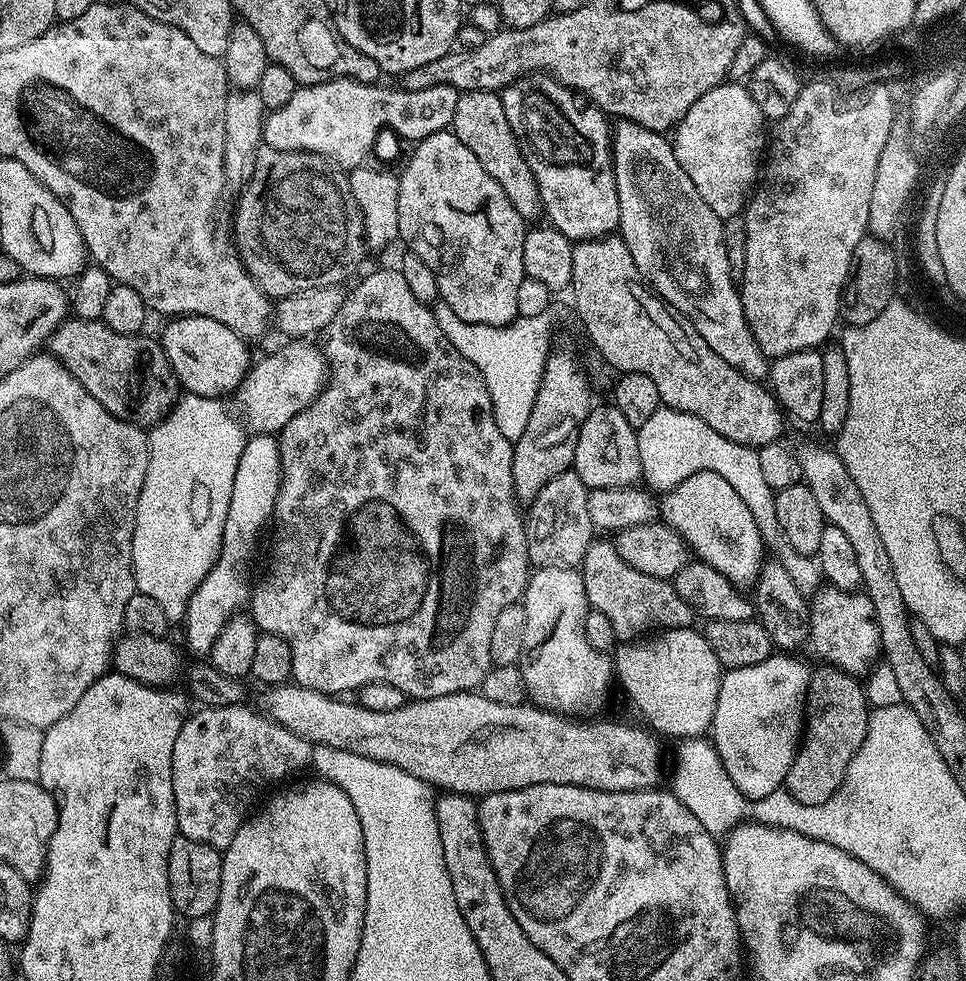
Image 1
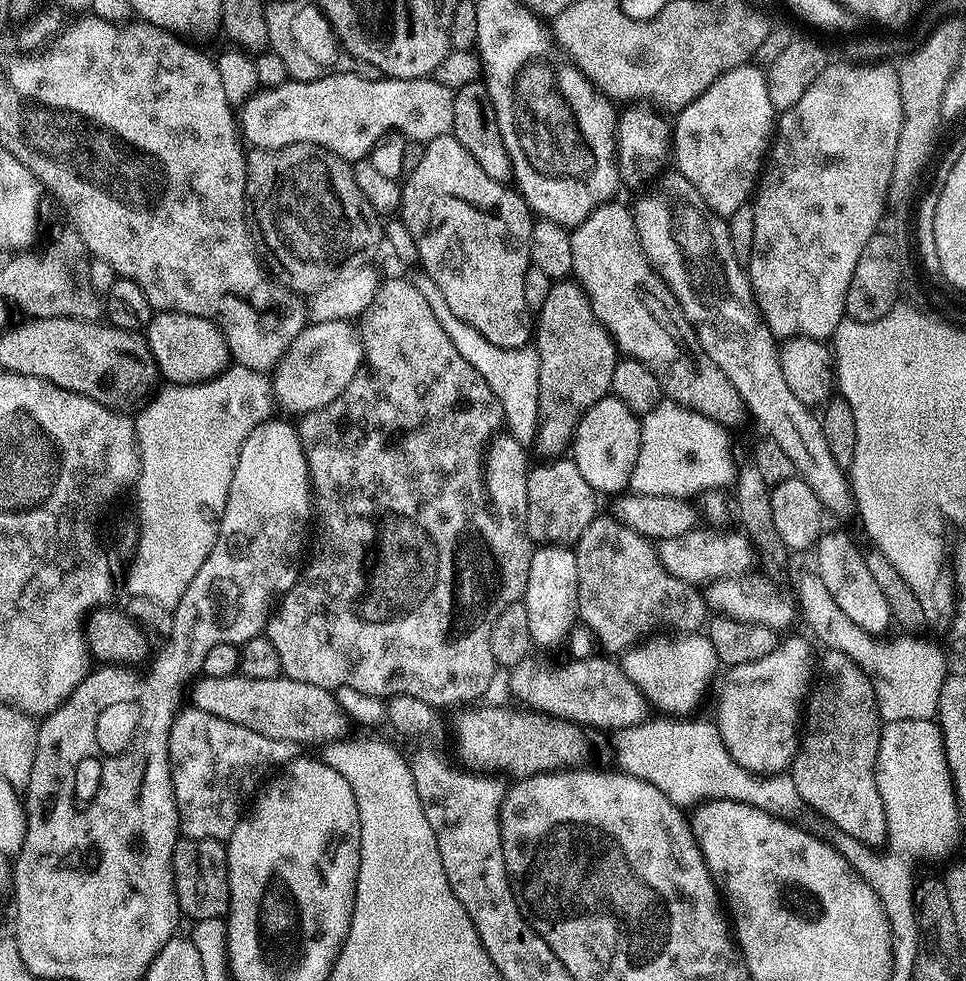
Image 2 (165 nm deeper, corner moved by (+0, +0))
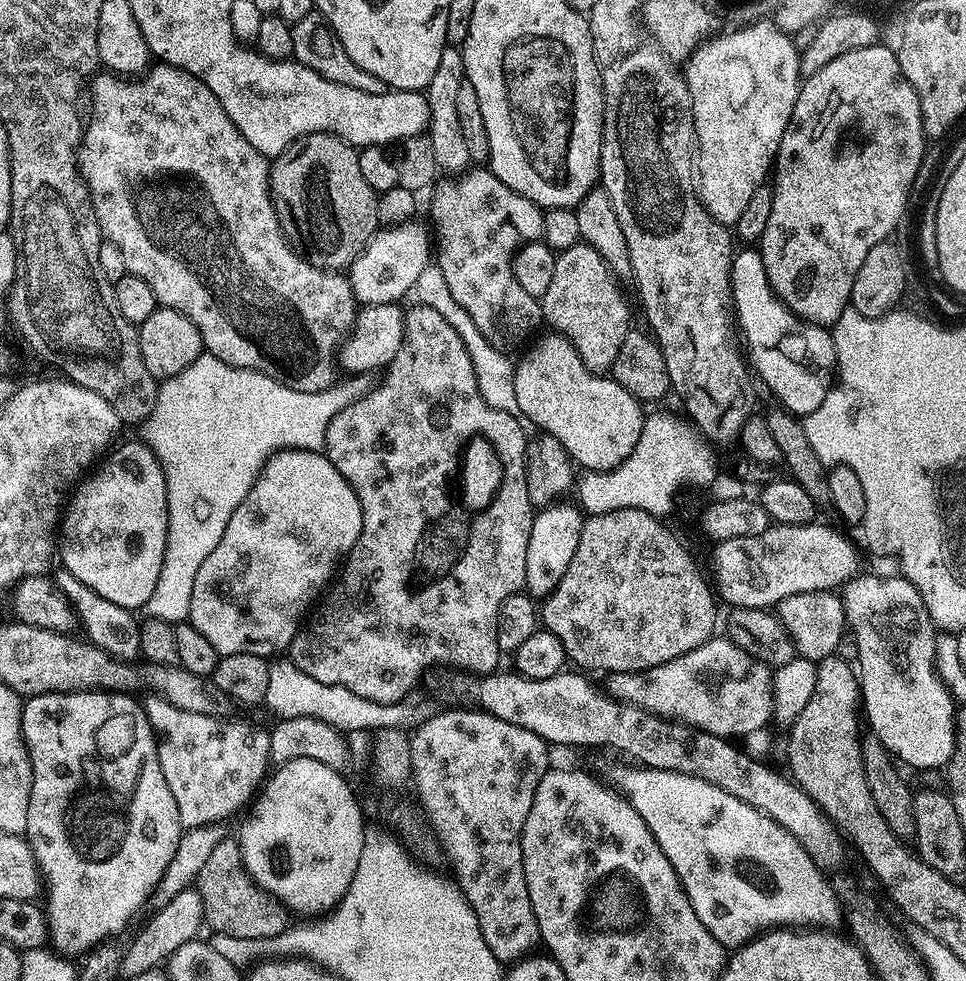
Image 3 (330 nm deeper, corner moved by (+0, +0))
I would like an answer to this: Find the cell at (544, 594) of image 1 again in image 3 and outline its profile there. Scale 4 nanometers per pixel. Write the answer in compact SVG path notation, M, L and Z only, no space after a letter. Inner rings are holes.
M557 502L541 508L532 517L530 542L526 546L526 578L524 588L527 595L533 598L547 598L562 582L562 574L570 566L574 558L574 550L578 550L578 538L582 538L585 513L575 503Z

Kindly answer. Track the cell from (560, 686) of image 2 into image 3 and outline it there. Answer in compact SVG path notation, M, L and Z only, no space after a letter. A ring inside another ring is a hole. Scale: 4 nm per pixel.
M713 638L708 640L702 646L698 646L694 650L690 650L686 654L682 654L678 658L674 658L670 662L666 662L662 666L654 666L645 672L613 672L607 677L608 686L606 692L615 700L620 700L623 704L633 704L646 712L652 712L656 716L665 716L668 720L678 720L681 724L690 724L693 728L709 732L715 736L725 738L737 738L736 736L748 736L751 732L756 732L763 726L772 715L772 683L770 681L770 669L767 664L758 662L750 654L746 654L746 650L738 650L738 646L734 646L726 638Z

